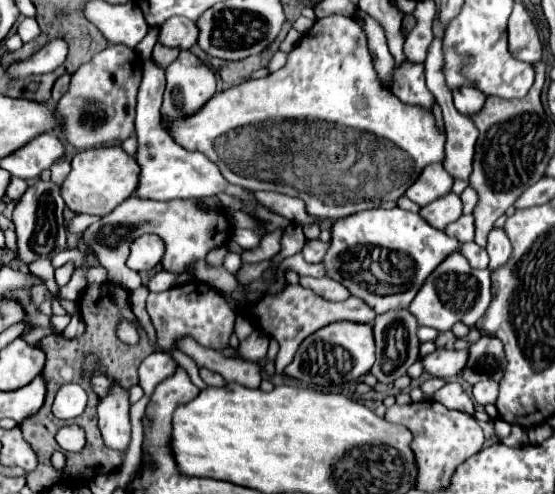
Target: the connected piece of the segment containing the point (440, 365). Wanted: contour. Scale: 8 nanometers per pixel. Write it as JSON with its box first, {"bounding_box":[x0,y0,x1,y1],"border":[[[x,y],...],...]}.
{"bounding_box":[423,350,469,378],"border":[[[435,350],[423,358],[423,366],[437,378],[459,376],[467,364],[469,350]]]}

